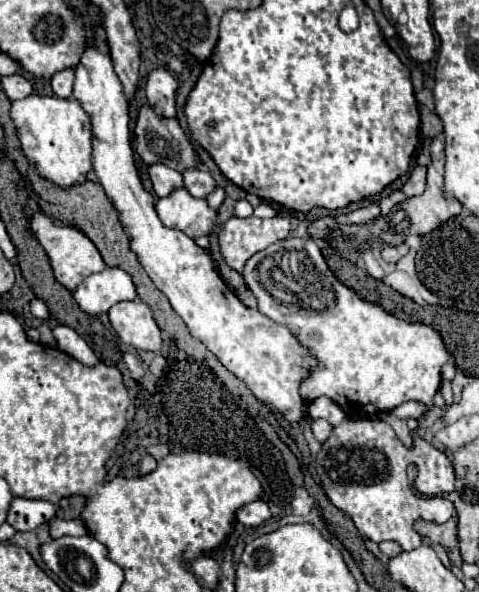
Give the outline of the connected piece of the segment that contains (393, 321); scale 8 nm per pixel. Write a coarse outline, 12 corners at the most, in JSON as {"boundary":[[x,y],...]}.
{"boundary":[[312,238],[246,262],[258,310],[320,360],[300,386],[348,416],[412,400],[450,360],[336,280]]}

